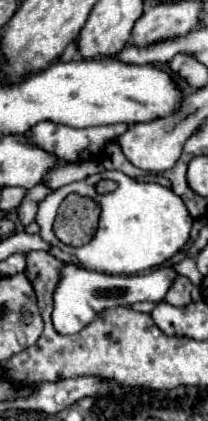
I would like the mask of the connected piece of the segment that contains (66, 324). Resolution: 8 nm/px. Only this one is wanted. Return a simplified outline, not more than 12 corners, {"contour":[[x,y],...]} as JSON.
{"contour":[[174,268],[62,270],[54,328],[76,334],[104,308],[162,302]]}

